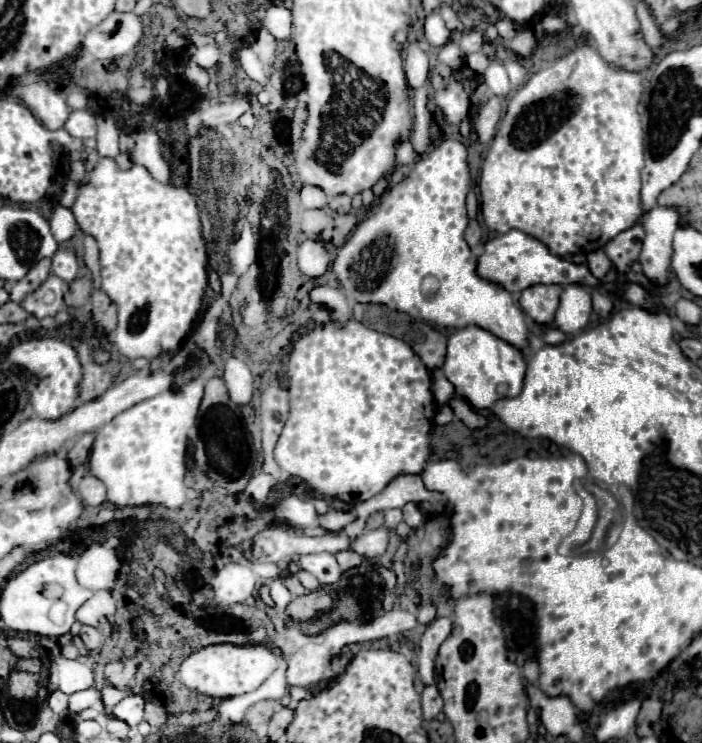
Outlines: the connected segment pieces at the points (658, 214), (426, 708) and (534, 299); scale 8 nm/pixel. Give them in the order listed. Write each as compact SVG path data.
M655 206L643 218L645 240L639 262L649 280L667 282L667 268L671 262L671 240L679 226L679 212L671 206Z
M425 686L421 692L421 706L423 706L423 716L425 720L435 718L443 710L443 698L437 690L437 686Z
M537 284L521 292L521 306L523 310L539 324L549 324L553 322L553 314L559 306L559 296L561 296L561 286L545 286Z

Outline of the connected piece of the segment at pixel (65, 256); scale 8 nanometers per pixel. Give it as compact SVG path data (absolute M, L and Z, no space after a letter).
M59 248L55 252L55 256L51 258L51 272L55 276L59 276L65 282L71 282L77 278L77 256L73 250L67 248Z

